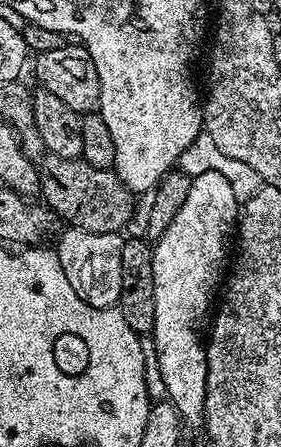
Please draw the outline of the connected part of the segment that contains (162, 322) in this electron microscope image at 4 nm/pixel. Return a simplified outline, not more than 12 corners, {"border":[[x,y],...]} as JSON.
{"border":[[191,180],[154,245],[152,338],[168,400],[206,415],[204,326],[240,201]]}

